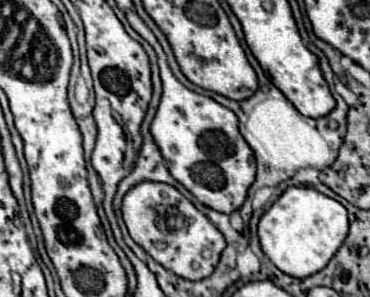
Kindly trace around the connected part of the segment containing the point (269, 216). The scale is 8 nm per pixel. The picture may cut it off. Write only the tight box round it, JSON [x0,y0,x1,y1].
[258,186,346,278]

